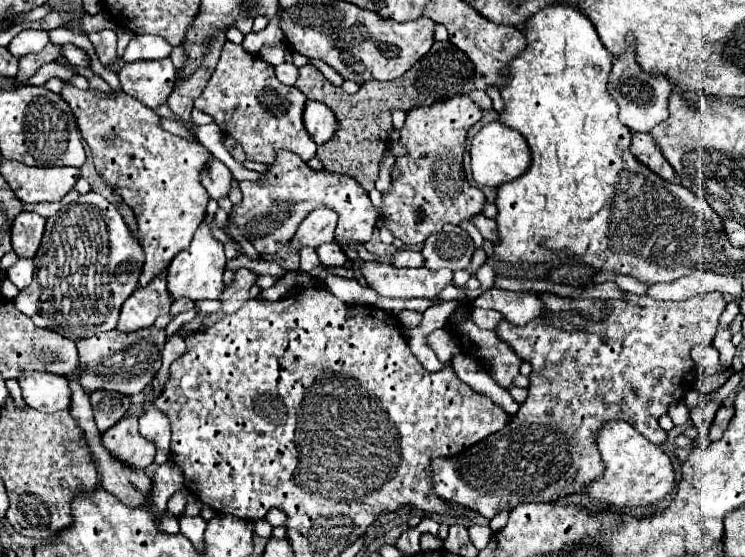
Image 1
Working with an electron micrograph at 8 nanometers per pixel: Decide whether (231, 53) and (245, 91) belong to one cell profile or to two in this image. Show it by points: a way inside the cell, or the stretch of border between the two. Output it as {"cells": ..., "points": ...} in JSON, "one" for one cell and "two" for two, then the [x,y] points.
{"cells":"one","points":[[231,61]]}

